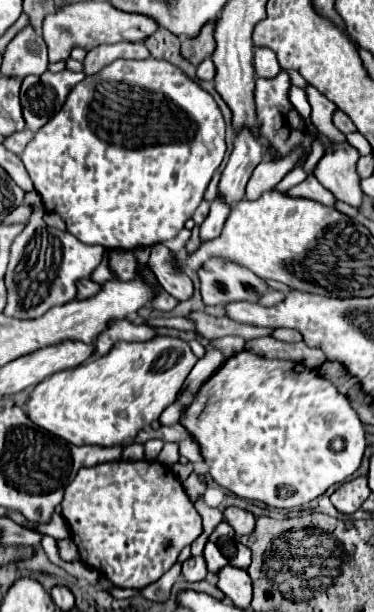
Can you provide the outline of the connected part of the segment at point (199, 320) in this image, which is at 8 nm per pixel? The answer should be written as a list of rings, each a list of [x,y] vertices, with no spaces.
[[[192,312],[190,318],[196,322],[196,332],[204,338],[222,338],[222,336],[240,336],[244,340],[252,340],[252,338],[260,338],[260,336],[268,336],[270,332],[274,332],[272,328],[262,328],[262,326],[250,326],[250,324],[240,324],[234,322],[226,316],[222,318],[214,318],[210,314],[204,312]]]

